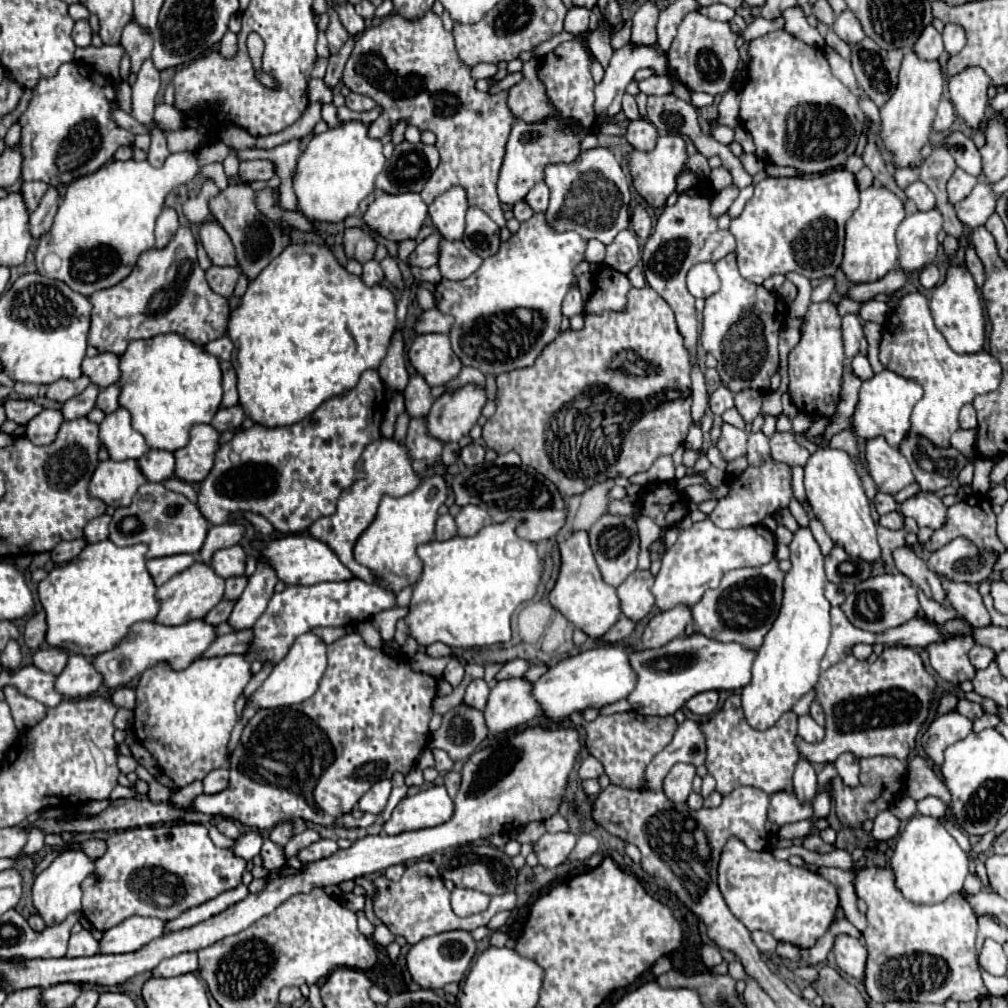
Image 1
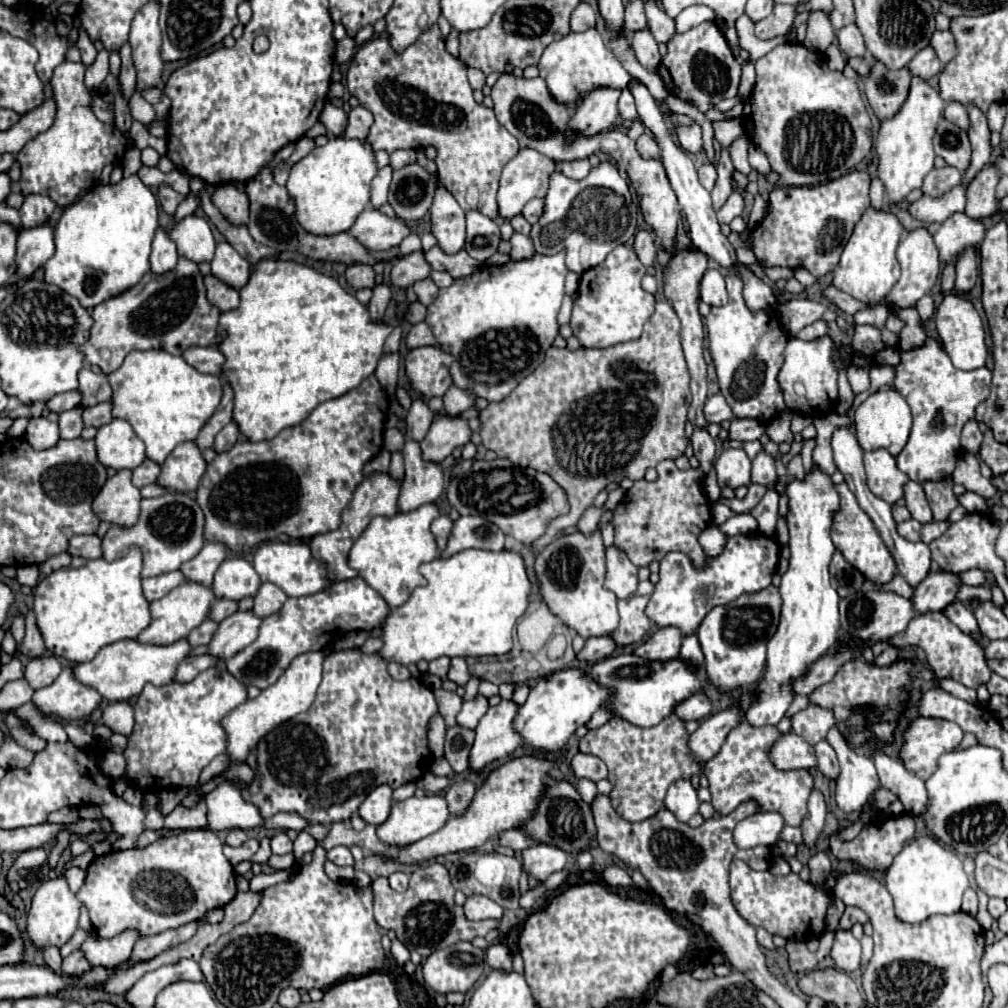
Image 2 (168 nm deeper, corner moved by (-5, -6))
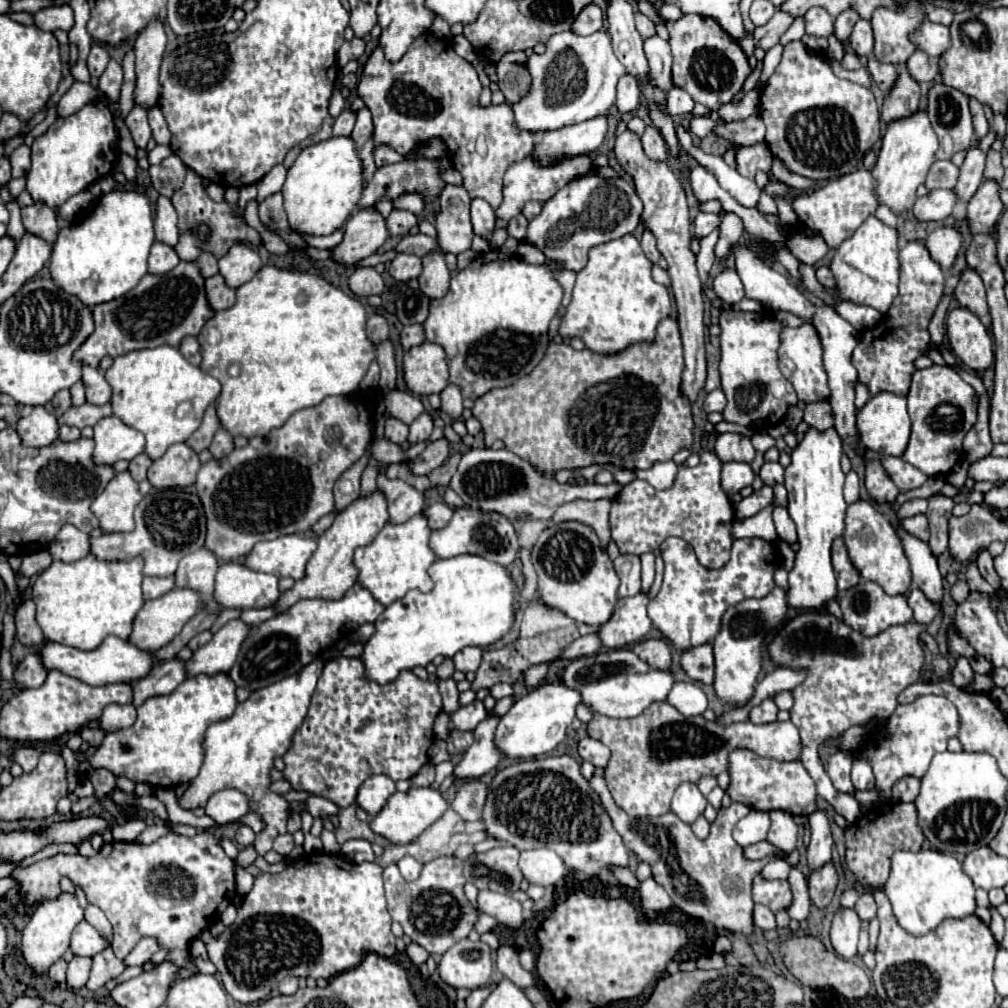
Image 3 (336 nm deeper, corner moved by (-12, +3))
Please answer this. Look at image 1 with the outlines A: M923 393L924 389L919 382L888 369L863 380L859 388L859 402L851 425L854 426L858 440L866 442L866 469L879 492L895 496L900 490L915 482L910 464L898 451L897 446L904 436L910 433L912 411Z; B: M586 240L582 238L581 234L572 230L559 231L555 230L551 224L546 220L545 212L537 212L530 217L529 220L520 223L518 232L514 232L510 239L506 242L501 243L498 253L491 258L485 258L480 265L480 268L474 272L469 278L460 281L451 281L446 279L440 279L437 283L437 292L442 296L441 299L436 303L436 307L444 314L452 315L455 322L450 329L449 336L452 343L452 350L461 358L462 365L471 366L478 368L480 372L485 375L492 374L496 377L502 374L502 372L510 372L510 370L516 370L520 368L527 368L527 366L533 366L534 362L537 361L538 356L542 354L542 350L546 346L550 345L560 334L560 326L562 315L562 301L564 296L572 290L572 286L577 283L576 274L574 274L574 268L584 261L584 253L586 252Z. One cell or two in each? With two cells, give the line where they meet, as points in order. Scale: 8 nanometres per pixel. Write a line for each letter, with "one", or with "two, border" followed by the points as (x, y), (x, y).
A: two, border (866, 442), (872, 437), (881, 435), (891, 445), (896, 447)
B: one

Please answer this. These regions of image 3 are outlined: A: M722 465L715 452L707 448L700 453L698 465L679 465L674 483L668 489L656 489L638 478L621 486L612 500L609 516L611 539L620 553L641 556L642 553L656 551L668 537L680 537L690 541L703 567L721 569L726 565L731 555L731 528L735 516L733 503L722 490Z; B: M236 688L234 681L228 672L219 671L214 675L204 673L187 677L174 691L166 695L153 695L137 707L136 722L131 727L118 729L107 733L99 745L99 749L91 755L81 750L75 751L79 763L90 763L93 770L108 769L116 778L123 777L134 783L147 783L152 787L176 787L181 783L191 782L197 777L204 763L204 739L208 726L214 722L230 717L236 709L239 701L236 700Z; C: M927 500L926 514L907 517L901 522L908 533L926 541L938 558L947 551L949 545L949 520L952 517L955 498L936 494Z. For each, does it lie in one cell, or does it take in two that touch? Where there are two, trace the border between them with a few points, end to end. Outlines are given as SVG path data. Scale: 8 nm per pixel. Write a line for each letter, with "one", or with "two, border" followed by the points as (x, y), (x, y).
A: one
B: one
C: two, border (926, 514), (929, 532), (927, 541)

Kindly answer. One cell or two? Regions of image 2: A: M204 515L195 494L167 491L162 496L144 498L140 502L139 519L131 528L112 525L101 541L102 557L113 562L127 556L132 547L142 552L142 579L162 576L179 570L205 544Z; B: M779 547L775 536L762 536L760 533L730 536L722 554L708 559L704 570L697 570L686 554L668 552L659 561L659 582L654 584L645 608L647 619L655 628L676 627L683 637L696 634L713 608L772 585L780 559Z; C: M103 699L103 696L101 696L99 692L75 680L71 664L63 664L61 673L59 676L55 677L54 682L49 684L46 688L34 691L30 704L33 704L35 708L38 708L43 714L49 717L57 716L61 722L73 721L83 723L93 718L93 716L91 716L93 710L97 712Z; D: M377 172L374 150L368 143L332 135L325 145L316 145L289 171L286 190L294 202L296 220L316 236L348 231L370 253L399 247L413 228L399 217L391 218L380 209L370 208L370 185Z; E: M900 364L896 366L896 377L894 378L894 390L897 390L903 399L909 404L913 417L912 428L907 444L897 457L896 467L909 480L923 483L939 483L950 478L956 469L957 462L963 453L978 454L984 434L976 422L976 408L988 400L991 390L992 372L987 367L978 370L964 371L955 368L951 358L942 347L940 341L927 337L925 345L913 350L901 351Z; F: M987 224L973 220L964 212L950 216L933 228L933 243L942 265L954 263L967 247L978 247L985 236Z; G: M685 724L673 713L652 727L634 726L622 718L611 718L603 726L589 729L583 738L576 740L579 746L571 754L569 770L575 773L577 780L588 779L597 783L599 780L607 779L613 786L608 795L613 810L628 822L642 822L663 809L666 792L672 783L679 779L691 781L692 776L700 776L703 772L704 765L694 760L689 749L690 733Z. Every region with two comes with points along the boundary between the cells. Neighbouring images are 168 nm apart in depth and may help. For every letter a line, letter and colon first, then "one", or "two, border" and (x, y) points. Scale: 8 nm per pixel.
A: one
B: one
C: one
D: two, border (369, 207), (365, 207), (356, 216), (348, 231)
E: two, border (973, 419), (969, 419), (961, 429), (959, 443), (963, 452)
F: one
G: two, border (576, 750), (596, 755), (606, 766), (606, 778)

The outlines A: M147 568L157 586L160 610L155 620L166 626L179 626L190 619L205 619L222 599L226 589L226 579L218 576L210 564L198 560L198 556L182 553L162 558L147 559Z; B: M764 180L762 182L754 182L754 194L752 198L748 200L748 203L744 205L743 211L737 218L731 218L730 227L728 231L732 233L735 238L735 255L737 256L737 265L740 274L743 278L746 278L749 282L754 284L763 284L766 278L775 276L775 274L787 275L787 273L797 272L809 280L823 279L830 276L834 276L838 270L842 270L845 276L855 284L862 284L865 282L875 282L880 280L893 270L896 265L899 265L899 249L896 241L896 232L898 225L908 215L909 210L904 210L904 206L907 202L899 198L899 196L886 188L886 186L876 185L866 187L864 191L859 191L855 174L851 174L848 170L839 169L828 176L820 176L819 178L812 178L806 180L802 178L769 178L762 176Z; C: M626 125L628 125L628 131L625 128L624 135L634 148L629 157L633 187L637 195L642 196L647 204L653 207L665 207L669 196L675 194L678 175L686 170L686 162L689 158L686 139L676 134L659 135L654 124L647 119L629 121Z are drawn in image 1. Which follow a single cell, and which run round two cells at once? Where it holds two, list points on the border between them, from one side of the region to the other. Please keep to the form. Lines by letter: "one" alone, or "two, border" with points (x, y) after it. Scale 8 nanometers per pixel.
A: two, border (197, 560), (177, 573), (157, 587)
B: two, border (859, 191), (858, 205), (844, 224), (844, 247), (841, 269)
C: two, border (659, 135), (655, 145), (649, 151), (634, 149)

